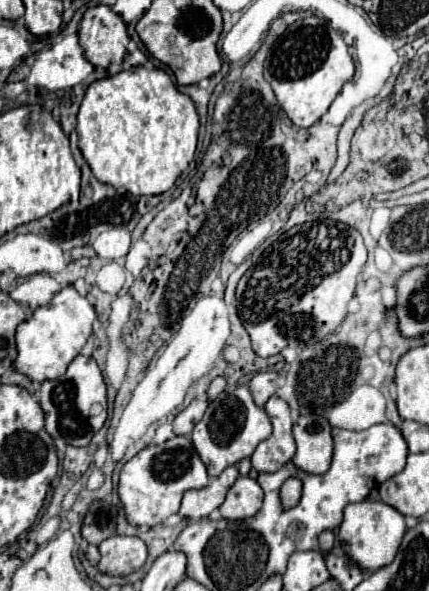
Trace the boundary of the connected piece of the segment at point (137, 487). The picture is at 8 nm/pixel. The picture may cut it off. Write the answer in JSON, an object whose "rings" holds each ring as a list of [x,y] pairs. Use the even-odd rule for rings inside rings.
{"rings":[[[174,437],[162,445],[150,445],[124,463],[120,471],[118,495],[126,513],[126,521],[134,527],[154,527],[166,521],[180,509],[180,501],[186,491],[202,489],[208,485],[208,473],[198,453],[194,453],[188,437]]]}

